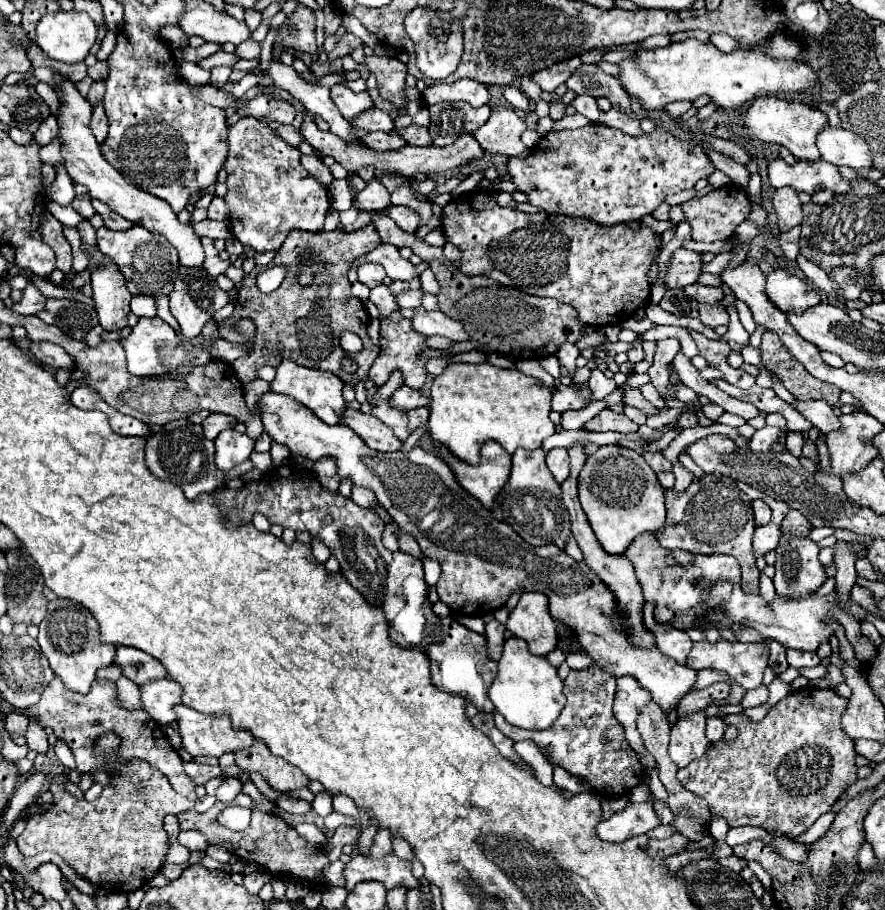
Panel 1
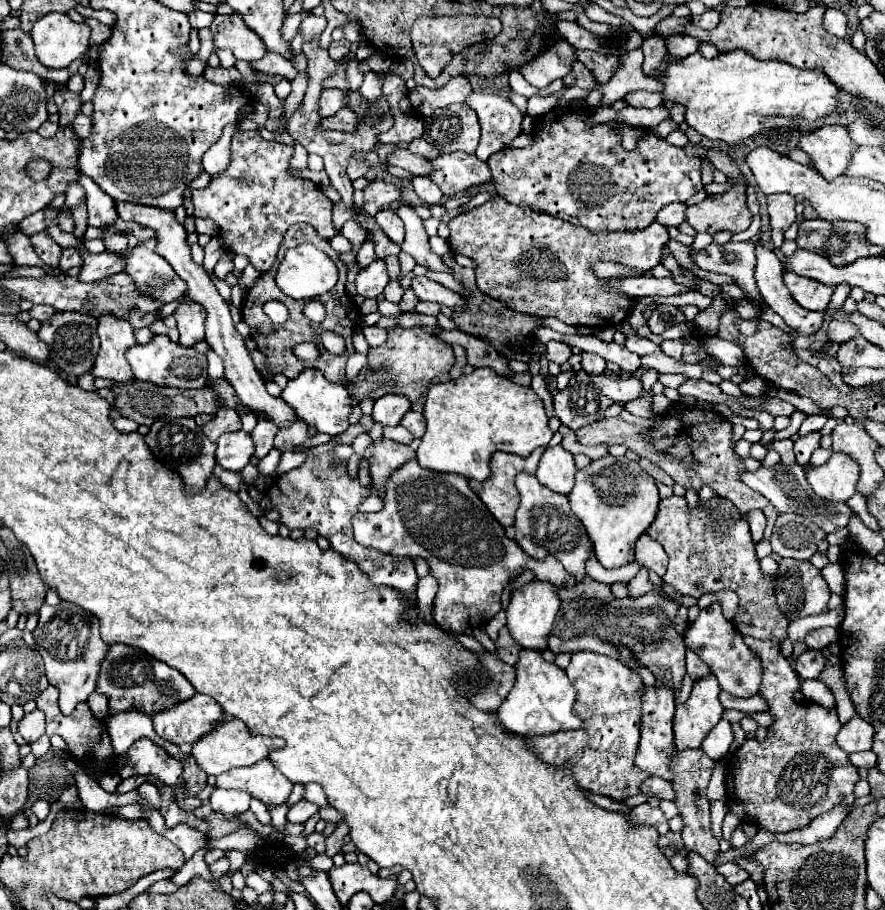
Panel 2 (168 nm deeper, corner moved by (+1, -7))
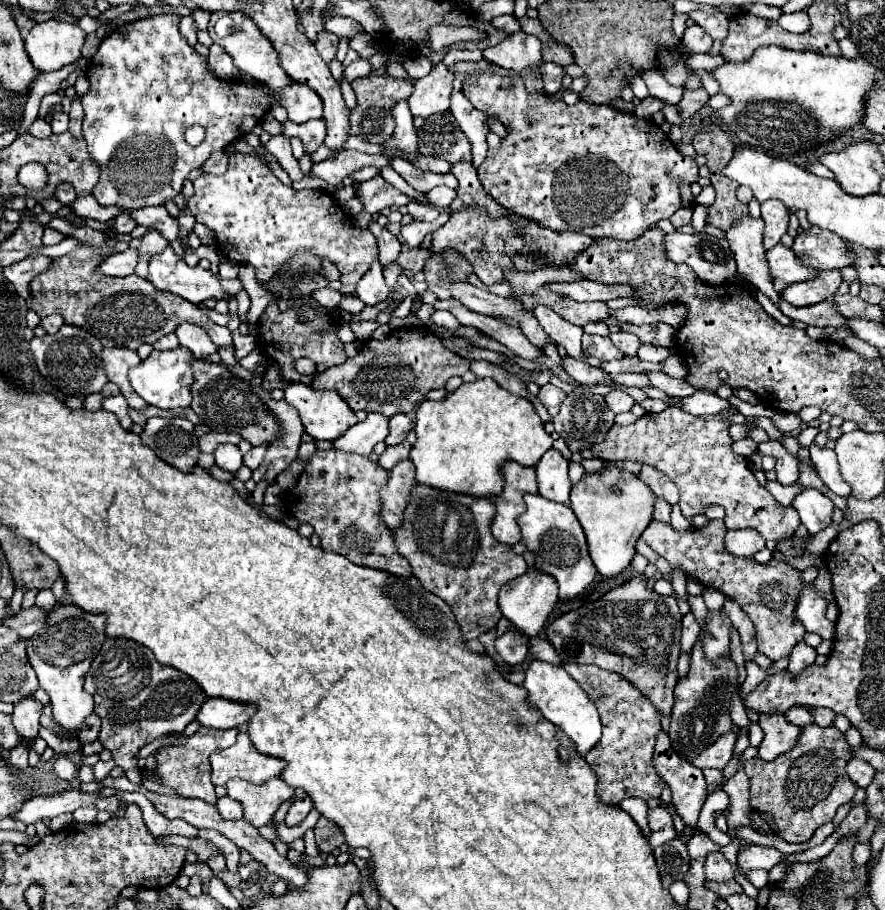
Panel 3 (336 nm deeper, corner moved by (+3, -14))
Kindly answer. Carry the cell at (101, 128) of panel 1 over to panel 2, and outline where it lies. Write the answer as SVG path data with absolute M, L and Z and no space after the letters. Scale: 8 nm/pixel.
M87 101L87 103L83 103L79 115L73 119L73 131L75 131L81 139L89 137L89 133L91 133L91 111L93 111L91 101Z

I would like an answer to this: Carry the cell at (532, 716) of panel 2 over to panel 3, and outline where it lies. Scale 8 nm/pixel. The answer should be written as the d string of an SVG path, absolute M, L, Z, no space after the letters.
M533 660L525 672L523 686L527 690L525 702L529 706L537 708L545 720L549 720L555 726L559 726L561 730L565 730L565 734L575 742L575 750L579 756L583 756L585 752L589 752L589 748L593 748L597 744L597 740L601 738L599 714L597 714L593 702L589 700L589 696L581 690L579 684L573 682L573 678L561 666Z

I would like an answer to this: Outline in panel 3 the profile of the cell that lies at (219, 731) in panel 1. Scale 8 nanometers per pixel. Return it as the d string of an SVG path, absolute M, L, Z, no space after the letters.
M241 732L231 748L215 750L211 754L211 766L211 782L215 786L223 786L231 778L243 778L257 784L279 776L285 768L285 760L257 752L247 734Z

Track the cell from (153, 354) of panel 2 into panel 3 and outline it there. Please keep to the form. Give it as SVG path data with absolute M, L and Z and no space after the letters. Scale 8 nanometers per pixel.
M181 346L173 350L153 350L149 358L141 360L139 366L129 370L129 380L133 390L137 390L137 394L151 406L157 406L157 408L191 406L191 386L195 382L193 354Z

